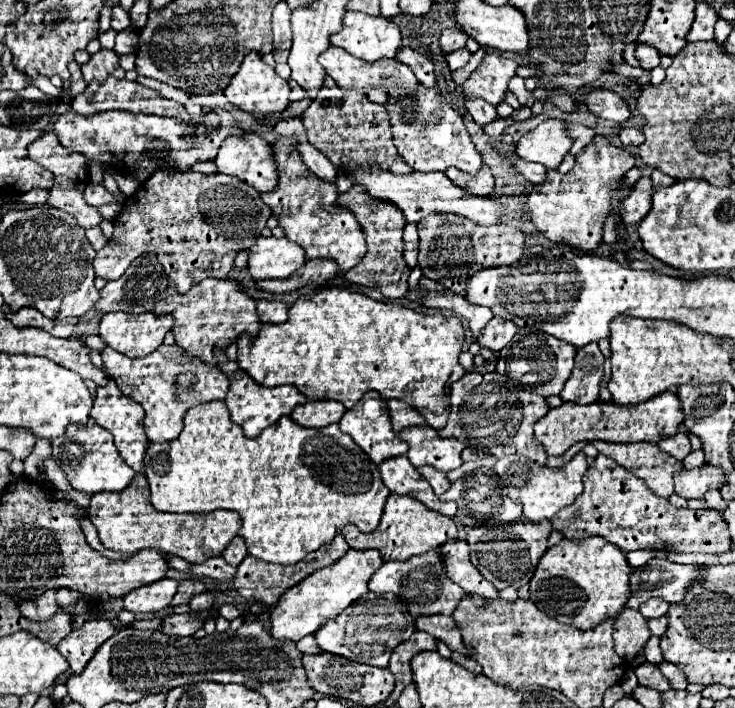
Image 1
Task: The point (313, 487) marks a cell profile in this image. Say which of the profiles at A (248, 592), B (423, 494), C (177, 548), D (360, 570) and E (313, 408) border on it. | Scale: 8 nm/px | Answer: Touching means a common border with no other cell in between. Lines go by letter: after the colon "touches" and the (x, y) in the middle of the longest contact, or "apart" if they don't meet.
A: touches (298, 561)
B: touches (382, 479)
C: touches (188, 512)
D: apart
E: touches (310, 427)

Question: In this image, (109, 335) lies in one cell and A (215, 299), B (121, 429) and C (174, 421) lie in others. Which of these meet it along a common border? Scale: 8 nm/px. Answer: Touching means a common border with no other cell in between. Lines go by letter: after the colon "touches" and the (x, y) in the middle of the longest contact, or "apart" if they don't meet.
A: touches (165, 314)
B: apart
C: touches (132, 357)

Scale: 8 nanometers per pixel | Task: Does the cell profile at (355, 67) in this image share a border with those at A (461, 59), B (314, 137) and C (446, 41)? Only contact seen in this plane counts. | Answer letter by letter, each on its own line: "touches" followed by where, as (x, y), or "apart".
A: apart
B: touches (349, 89)
C: apart

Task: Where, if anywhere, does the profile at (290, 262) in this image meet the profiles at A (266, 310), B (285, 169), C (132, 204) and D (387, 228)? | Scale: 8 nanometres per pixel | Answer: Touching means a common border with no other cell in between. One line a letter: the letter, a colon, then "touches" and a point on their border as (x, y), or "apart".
A: apart
B: touches (297, 245)
C: touches (254, 243)
D: apart

